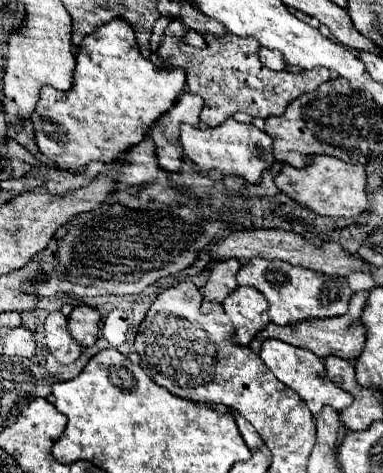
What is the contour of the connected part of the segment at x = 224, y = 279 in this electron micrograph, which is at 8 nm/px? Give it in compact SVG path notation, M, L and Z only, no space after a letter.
M236 259L218 261L212 267L210 277L204 285L204 299L222 303L228 297L228 293L232 293L238 287L238 283L236 283L238 269L240 269L240 261L236 261Z

